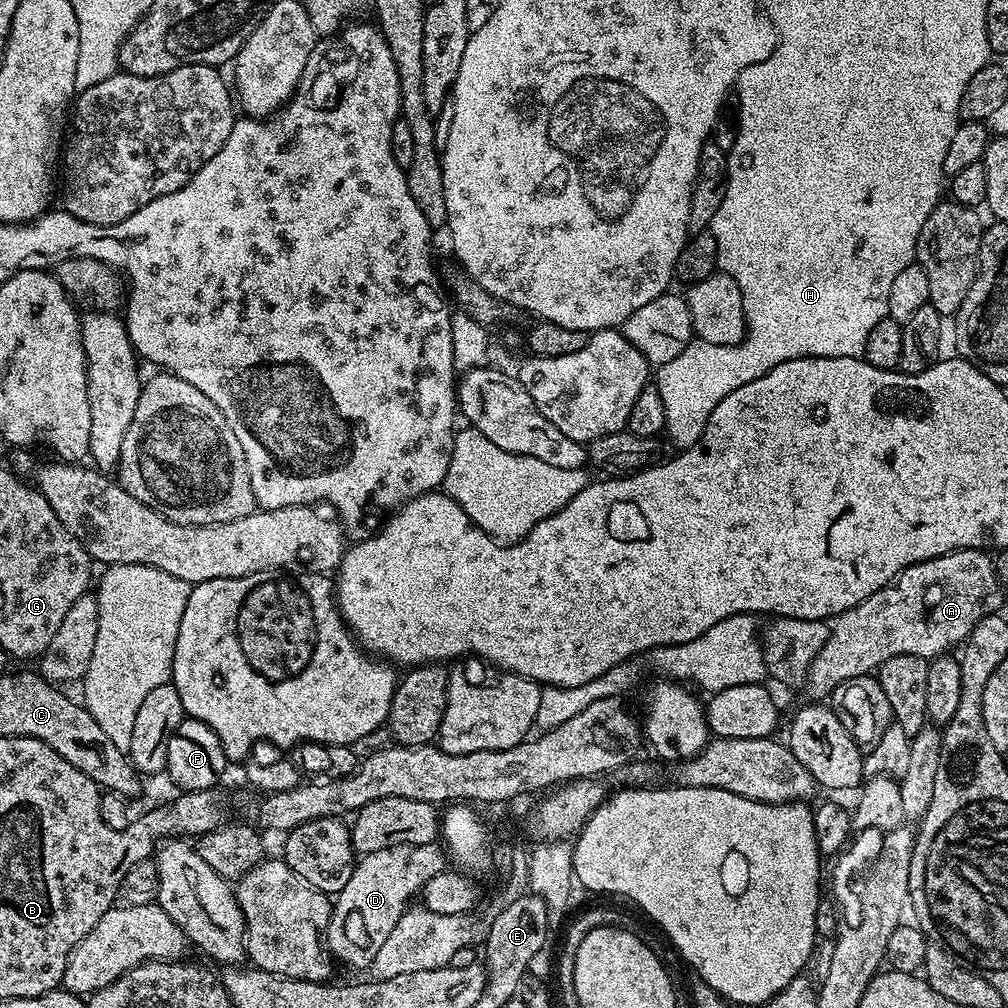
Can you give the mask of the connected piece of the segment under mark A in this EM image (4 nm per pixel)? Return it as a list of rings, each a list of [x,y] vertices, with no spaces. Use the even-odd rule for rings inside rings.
[[[978,548],[958,550],[910,566],[895,580],[890,581],[885,588],[870,594],[870,598],[863,600],[858,606],[835,617],[828,633],[826,646],[822,646],[822,650],[818,652],[808,671],[807,699],[812,702],[827,701],[833,690],[842,682],[875,673],[880,665],[898,654],[925,658],[945,655],[955,644],[956,647],[963,645],[982,618],[997,615],[1003,609],[1000,607],[1004,604],[1004,596],[1006,590],[998,582],[993,557],[987,551]]]

